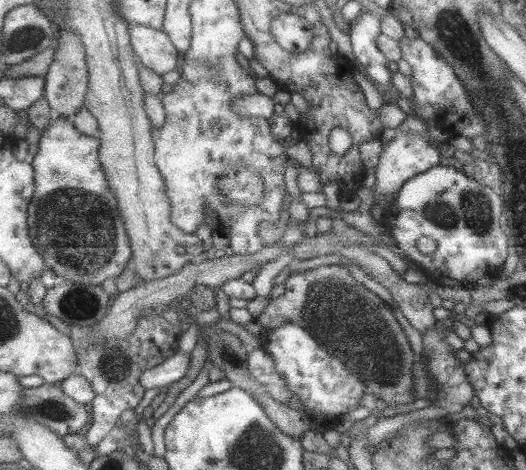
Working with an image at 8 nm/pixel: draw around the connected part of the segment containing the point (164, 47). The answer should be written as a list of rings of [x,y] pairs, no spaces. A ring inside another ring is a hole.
[[[135,23],[130,24],[129,31],[135,53],[146,68],[161,75],[177,68],[177,64],[181,62],[177,58],[180,51],[174,46],[174,41],[167,32]]]

